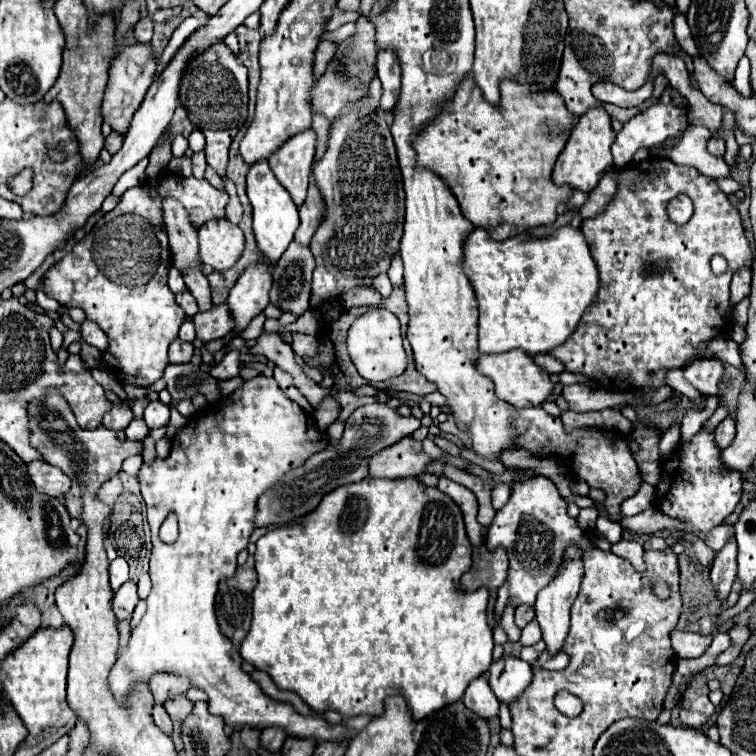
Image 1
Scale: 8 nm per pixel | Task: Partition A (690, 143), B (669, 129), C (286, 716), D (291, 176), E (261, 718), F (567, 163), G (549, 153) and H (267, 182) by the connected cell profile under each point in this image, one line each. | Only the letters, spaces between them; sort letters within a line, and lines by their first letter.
A
B
C E
D
F
G
H

